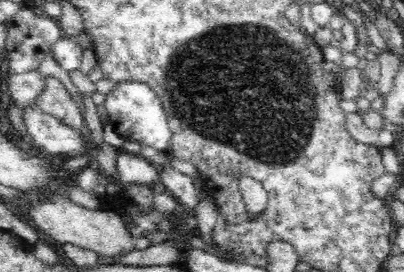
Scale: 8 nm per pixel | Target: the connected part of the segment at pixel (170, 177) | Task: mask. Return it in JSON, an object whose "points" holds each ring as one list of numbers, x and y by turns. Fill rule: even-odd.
{"points":[[168,166,160,171,162,188,178,198,178,202,183,204,189,213,193,213,193,209,198,205,198,192,194,180,183,175,172,166]]}

